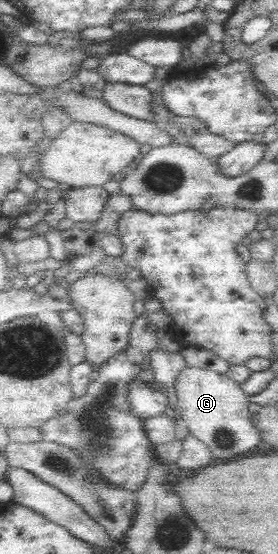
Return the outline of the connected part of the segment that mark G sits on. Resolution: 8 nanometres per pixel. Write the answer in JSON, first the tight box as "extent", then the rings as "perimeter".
{"extent":[170,366,261,460],"perimeter":[[[186,366],[178,375],[172,400],[170,414],[175,419],[184,420],[188,434],[202,441],[210,450],[212,458],[228,460],[256,450],[261,438],[259,430],[250,420],[249,396],[227,374],[220,375],[212,370]]]}

